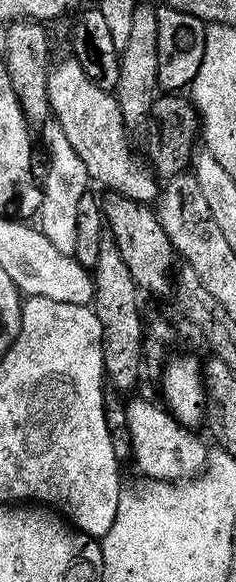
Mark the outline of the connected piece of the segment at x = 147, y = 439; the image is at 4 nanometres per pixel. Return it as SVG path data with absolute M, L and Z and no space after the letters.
M139 398L136 402L128 401L128 428L132 433L133 466L140 470L144 479L153 482L190 482L199 477L207 468L209 461L208 447L203 447L203 442L198 438L198 433L192 432L184 426L180 426L173 414L169 413L158 401L150 402L147 398Z

